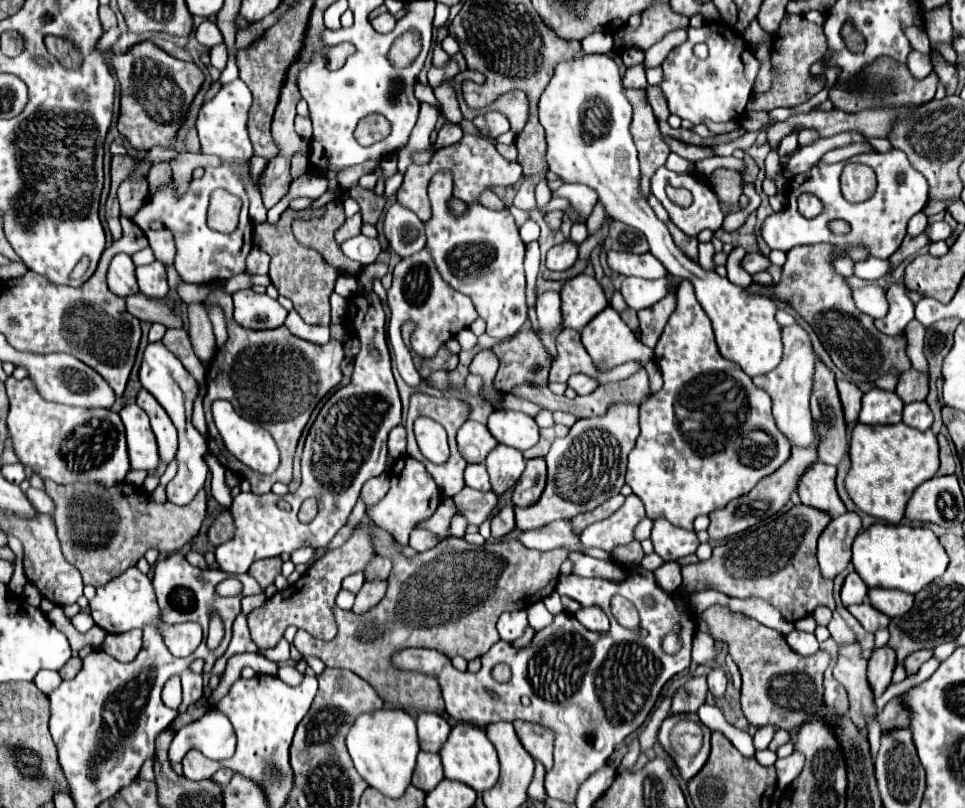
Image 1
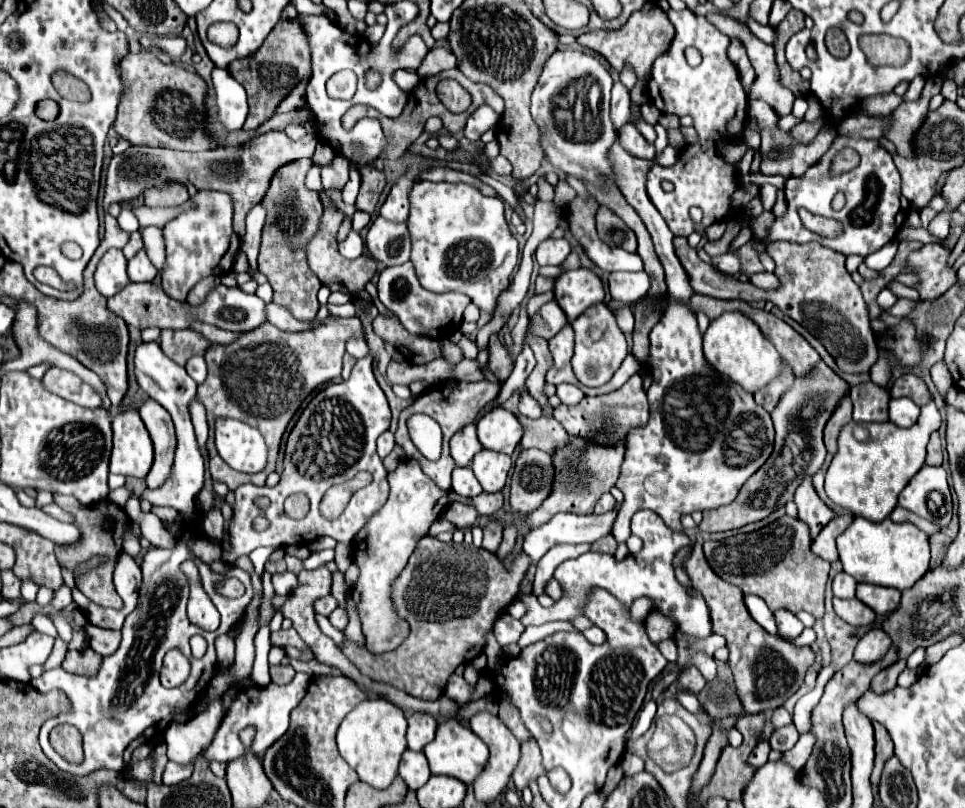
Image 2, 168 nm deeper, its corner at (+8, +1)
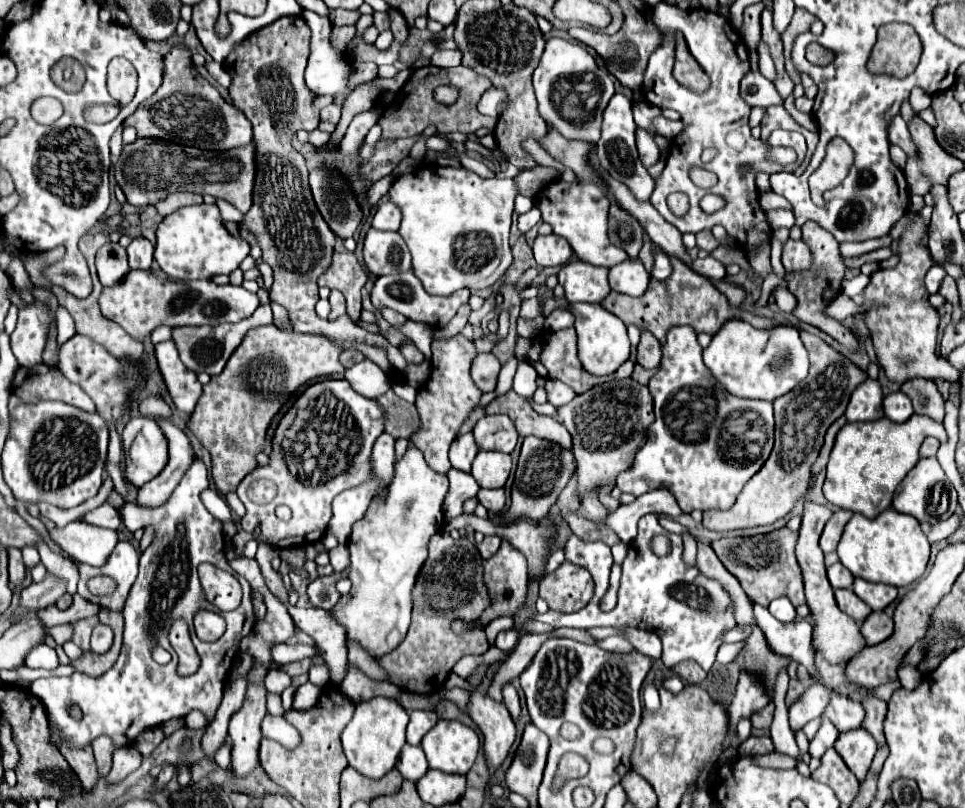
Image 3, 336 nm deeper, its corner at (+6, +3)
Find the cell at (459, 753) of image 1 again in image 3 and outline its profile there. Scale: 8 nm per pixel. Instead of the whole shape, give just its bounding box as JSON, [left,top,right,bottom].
[422,719,480,775]

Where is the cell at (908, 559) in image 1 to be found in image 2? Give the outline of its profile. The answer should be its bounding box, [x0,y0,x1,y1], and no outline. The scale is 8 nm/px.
[838,517,930,591]

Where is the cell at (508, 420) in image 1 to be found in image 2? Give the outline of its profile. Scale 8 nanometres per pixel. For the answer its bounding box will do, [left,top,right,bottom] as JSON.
[478,407,522,455]

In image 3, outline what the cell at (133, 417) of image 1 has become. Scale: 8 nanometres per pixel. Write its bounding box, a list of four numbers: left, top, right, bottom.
[122,417,168,487]

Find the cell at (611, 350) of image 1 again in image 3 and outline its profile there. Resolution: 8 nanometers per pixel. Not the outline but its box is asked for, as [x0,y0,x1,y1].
[568,303,630,375]

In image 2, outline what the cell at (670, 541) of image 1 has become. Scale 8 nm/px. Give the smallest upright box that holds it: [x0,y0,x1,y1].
[520,511,716,681]

